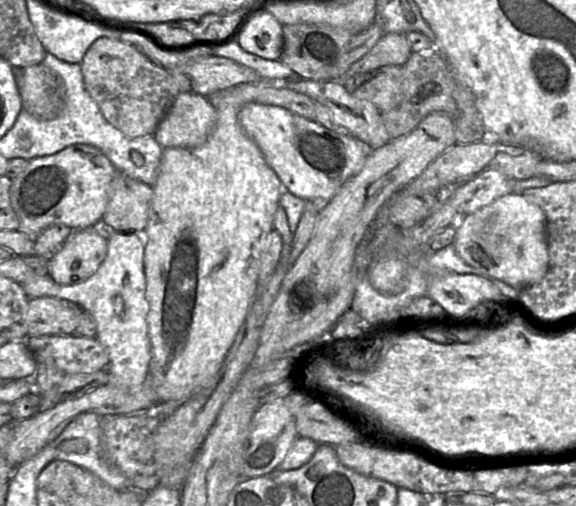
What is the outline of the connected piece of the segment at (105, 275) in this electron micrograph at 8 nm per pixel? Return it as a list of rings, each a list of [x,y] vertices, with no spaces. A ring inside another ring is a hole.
[[[113,232],[108,239],[107,254],[98,270],[83,282],[60,285],[47,274],[28,279],[22,285],[28,298],[56,297],[76,303],[89,312],[96,321],[96,338],[109,354],[106,367],[110,374],[108,384],[133,388],[147,379],[151,359],[148,335],[146,277],[144,272],[144,234]]]

